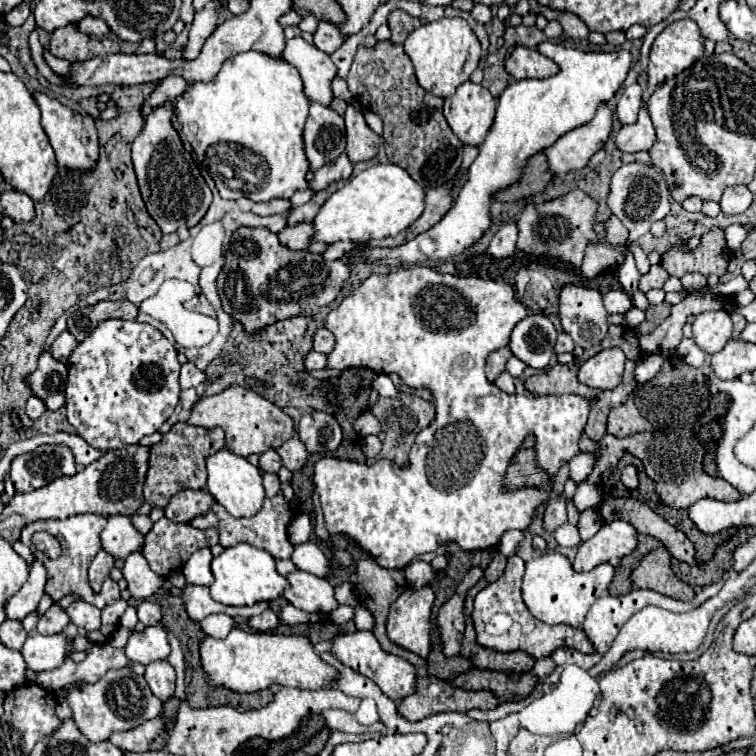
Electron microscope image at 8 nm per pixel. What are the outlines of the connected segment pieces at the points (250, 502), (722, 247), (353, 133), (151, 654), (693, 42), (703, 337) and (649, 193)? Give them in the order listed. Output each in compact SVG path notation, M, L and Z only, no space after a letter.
M222 448L216 454L208 456L206 470L208 470L208 492L232 516L242 518L242 516L254 516L254 512L258 512L264 500L264 488L262 488L262 474L256 466L252 466L246 458Z
M710 228L700 236L700 246L690 250L686 244L672 244L662 254L662 268L676 278L682 278L686 272L700 272L704 276L726 272L726 264L732 258L730 248L726 246L726 236L722 228Z
M348 106L344 120L346 120L346 152L350 160L362 162L374 158L378 152L380 136L370 130L370 126L364 120L364 114L354 106Z
M148 626L144 632L132 632L124 654L130 662L140 662L144 666L156 660L166 660L170 654L166 630L162 626Z
M684 18L674 24L668 24L662 34L656 36L652 50L650 50L650 64L648 64L648 82L650 84L662 84L664 80L674 78L688 66L692 66L700 56L704 54L704 38L700 34L698 24L694 20Z
M726 310L702 312L696 316L692 330L694 330L696 344L706 354L714 354L722 350L726 342L732 338L732 320Z
M638 162L626 164L612 176L608 206L612 214L618 216L622 224L630 230L630 238L626 242L630 244L650 230L650 222L662 220L670 212L670 190L658 168L648 166L648 164L638 164Z

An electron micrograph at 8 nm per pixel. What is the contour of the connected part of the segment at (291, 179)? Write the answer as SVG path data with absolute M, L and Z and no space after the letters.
M250 50L228 58L214 80L192 82L184 94L174 102L182 132L202 164L208 166L216 188L222 198L246 196L254 202L266 202L270 198L290 198L296 190L304 190L308 160L304 156L302 128L308 116L308 98L302 92L302 80L298 70L284 58L272 58L264 52Z

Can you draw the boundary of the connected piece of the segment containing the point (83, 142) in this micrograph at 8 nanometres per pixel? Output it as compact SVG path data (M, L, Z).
M32 92L40 112L42 112L42 128L56 152L56 160L60 166L66 166L70 170L90 170L96 160L98 160L98 136L96 136L96 120L84 114L74 112L72 108L60 104L58 100L42 94L42 92Z

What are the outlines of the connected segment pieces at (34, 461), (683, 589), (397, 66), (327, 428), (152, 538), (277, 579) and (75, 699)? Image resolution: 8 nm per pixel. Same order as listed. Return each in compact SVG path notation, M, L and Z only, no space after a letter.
M42 444L34 452L20 454L12 462L10 478L18 492L32 492L54 478L76 474L76 460L64 444Z
M660 546L648 552L638 562L638 566L630 574L630 580L636 588L648 588L664 596L690 602L694 598L694 590L674 576L670 564L672 564L672 556L664 546Z
M396 10L390 14L388 18L388 26L392 30L392 38L390 40L378 41L372 48L360 46L356 52L356 58L352 62L350 74L348 74L348 88L350 92L354 92L354 96L360 100L360 104L366 110L376 112L382 122L384 122L384 144L386 144L386 156L392 164L404 168L422 188L436 188L440 184L446 184L448 180L452 180L456 176L456 172L460 170L460 162L462 162L462 142L454 136L454 132L450 130L444 114L442 114L442 98L426 92L414 74L414 66L410 62L410 58L406 56L402 44L406 40L406 36L410 34L410 30L418 28L422 22L414 20L412 16L406 16L406 12Z
M310 412L300 418L298 436L308 452L332 452L342 440L340 426L334 416L324 412Z
M160 518L154 528L146 534L144 540L144 548L142 548L142 556L146 558L148 566L152 572L156 572L162 578L168 578L172 572L176 572L188 558L192 552L198 550L198 546L214 546L218 544L218 530L216 528L206 528L206 530L196 530L190 528L188 524L176 524L168 518Z
M236 544L226 548L220 556L212 560L214 584L210 586L210 594L216 602L224 606L252 606L260 600L274 600L286 588L286 578L282 578L274 568L274 558L250 544Z
M130 666L116 670L112 668L94 684L76 684L68 692L66 700L72 708L72 720L76 722L78 730L92 742L108 740L110 734L118 730L132 730L162 712L162 702L150 692L144 676L134 674Z

